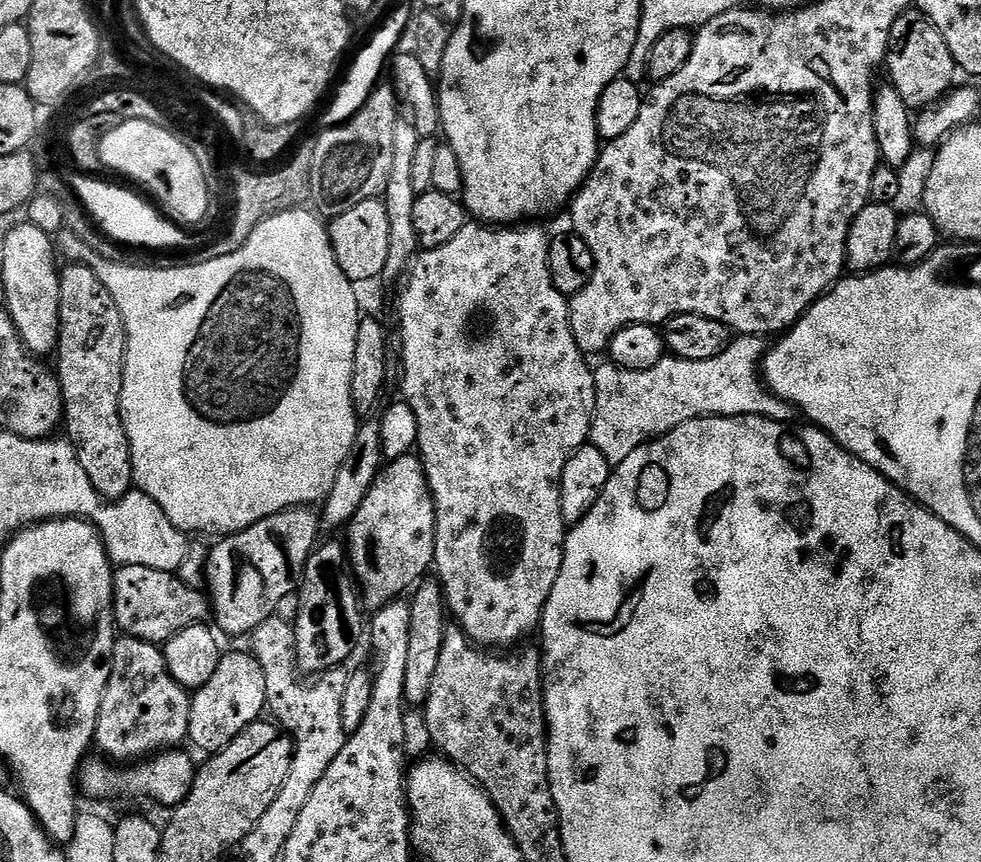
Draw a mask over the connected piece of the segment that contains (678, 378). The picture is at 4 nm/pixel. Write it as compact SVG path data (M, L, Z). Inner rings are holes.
M737 335L718 358L665 358L658 366L650 366L650 370L626 370L605 362L595 369L596 413L591 444L615 466L626 462L642 445L682 426L682 422L703 416L761 416L791 425L798 409L777 398L762 379L765 351L765 337Z

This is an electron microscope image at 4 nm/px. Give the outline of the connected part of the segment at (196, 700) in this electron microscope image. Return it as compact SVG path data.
M225 651L214 678L206 686L195 689L192 696L192 714L188 740L196 743L204 754L215 754L230 746L238 734L245 732L250 725L257 723L266 712L266 674L259 660L251 651Z

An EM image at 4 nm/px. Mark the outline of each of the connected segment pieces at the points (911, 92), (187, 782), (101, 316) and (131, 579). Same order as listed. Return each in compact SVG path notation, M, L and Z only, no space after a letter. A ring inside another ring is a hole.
M915 6L902 13L898 22L894 22L894 30L890 30L887 72L887 79L896 87L898 94L902 94L902 102L906 102L910 110L932 108L958 84L956 59L954 54L950 54L950 46L946 46L946 38L942 38L938 26L931 24Z
M165 750L157 752L151 758L121 766L107 759L85 759L80 765L78 784L92 800L120 800L123 796L145 796L148 800L157 800L160 804L175 806L180 804L192 788L192 779L195 778L198 768L184 750Z
M79 262L69 263L67 267L60 273L60 342L54 363L54 371L60 377L64 395L64 421L68 428L66 436L76 448L82 470L86 470L90 482L94 482L94 490L98 490L98 494L108 500L121 500L134 488L130 442L126 438L120 413L128 336L124 333L122 314L114 298L110 298L110 290L102 286L98 274L94 274L94 270L90 270L87 264Z
M150 566L117 567L114 572L116 586L114 588L113 607L116 609L116 627L124 636L133 636L151 644L165 645L174 634L186 630L195 624L205 623L210 616L210 600L203 591L191 588L181 577L174 572L150 570Z

